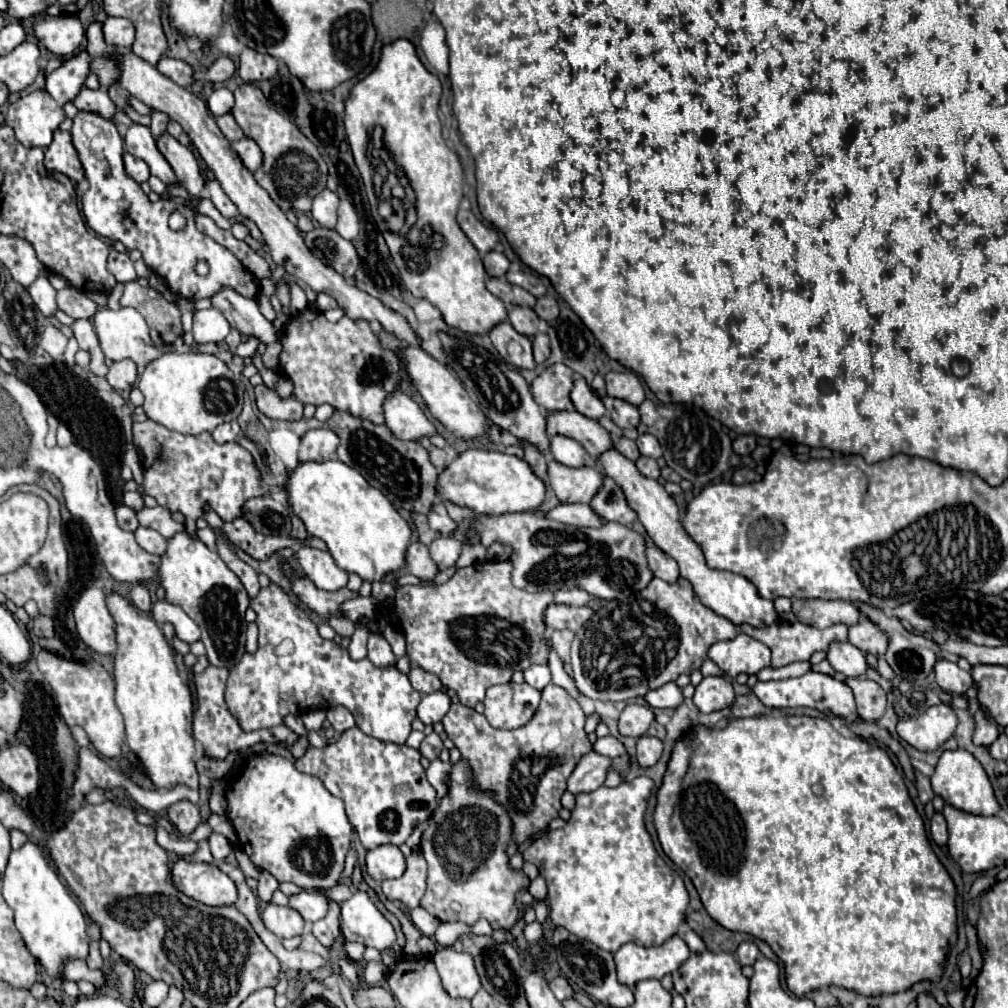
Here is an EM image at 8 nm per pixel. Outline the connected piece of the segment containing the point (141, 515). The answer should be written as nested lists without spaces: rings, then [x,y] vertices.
[[[154,506],[154,508],[142,508],[136,512],[138,516],[138,522],[140,526],[148,526],[148,528],[154,528],[156,532],[160,532],[164,538],[170,538],[174,532],[182,530],[184,524],[178,524],[172,520],[170,516],[170,510],[168,508],[162,508],[162,506]]]

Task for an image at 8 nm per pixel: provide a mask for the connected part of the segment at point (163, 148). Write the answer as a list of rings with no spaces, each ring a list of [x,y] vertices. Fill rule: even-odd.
[[[164,134],[158,138],[158,150],[162,152],[162,156],[168,160],[168,164],[172,166],[178,182],[182,188],[188,190],[188,194],[200,202],[202,200],[202,190],[206,186],[204,178],[202,178],[202,172],[200,172],[200,166],[194,158],[194,154],[182,146],[174,136],[170,134]]]

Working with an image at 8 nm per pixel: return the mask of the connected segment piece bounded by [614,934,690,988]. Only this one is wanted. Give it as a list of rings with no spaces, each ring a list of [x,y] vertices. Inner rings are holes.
[[[674,934],[660,946],[644,948],[638,944],[624,944],[616,954],[618,980],[626,986],[634,986],[640,980],[656,978],[660,980],[666,974],[672,974],[688,958],[690,950],[686,942]]]

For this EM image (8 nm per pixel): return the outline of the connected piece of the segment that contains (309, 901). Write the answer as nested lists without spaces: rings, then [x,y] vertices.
[[[300,892],[290,896],[290,908],[298,910],[300,916],[306,922],[316,922],[328,912],[328,900],[322,894],[312,894],[312,892]]]

